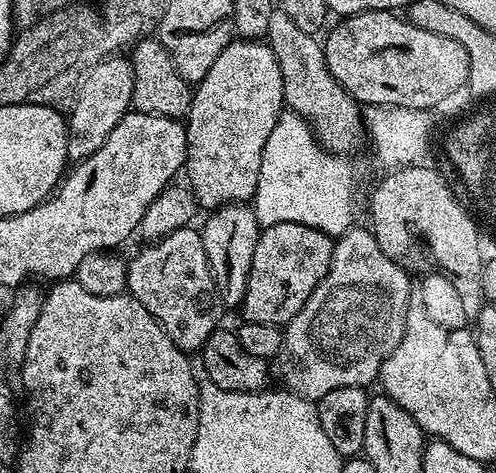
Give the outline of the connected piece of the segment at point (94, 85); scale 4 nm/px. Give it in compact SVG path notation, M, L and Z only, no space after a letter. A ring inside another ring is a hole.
M111 56L105 58L100 64L96 64L86 74L86 79L78 85L78 92L74 95L74 107L68 112L68 159L71 163L83 162L92 152L112 136L112 128L120 124L120 120L126 115L132 106L132 88L134 87L134 69L130 67L129 61L122 56Z

